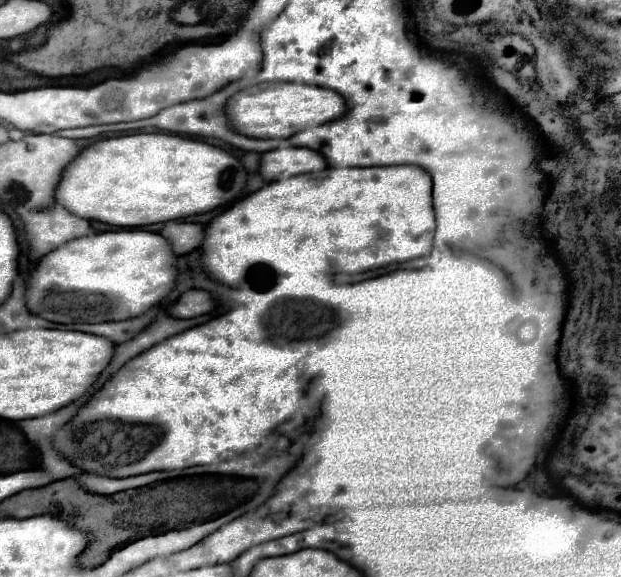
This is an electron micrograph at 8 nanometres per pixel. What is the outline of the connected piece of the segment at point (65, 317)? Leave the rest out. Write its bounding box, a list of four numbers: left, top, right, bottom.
[25,231,175,323]

